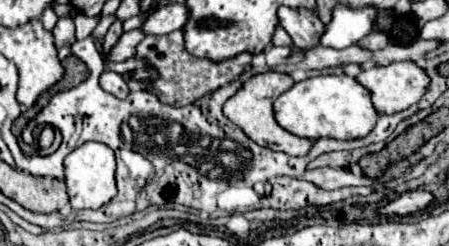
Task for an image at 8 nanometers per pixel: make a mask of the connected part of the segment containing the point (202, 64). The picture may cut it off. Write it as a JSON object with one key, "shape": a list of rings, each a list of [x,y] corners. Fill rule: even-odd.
{"shape":[[[172,31],[168,35],[146,35],[144,41],[136,49],[136,57],[144,59],[148,63],[148,67],[158,71],[158,79],[148,81],[146,87],[148,87],[148,91],[154,91],[160,101],[170,103],[170,105],[188,105],[204,95],[214,93],[216,89],[234,81],[244,71],[244,67],[248,67],[252,61],[250,53],[240,53],[240,57],[220,61],[220,65],[216,65],[216,61],[204,61],[198,57],[192,57],[184,49],[182,31]]]}

